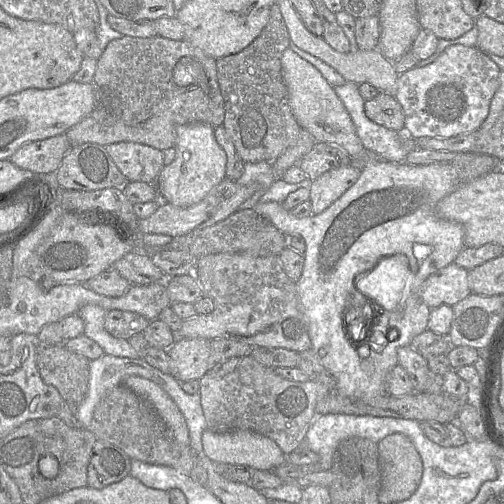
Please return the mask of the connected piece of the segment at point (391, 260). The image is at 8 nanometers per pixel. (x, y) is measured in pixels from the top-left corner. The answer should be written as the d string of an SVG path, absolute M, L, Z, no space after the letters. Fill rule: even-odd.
M393 255L381 260L373 269L355 280L356 288L370 298L369 302L386 311L393 311L403 297L409 276L407 258Z

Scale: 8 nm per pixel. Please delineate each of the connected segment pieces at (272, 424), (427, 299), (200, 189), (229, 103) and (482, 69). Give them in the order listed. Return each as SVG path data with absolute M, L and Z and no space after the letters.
M251 355L240 359L229 374L213 377L206 373L199 379L201 406L207 429L215 433L248 430L272 439L285 453L290 454L302 442L316 417L315 407L330 388L321 382L291 381L262 365Z
M451 263L431 274L420 287L420 297L431 309L441 305L449 305L452 307L466 298L470 293L472 292L468 279L468 270L455 263Z
M206 123L180 125L176 129L176 157L156 180L162 202L188 207L200 202L225 177L227 157L215 139L214 127Z
M277 3L270 9L269 20L259 36L242 51L216 59L217 80L224 100L223 127L244 163L273 162L286 149L297 144L302 128L288 100L288 89L281 70L281 57L290 45L289 33Z
M457 44L447 47L431 64L399 74L394 96L405 115L404 132L417 140L453 137L479 128L499 87L500 72L487 53Z

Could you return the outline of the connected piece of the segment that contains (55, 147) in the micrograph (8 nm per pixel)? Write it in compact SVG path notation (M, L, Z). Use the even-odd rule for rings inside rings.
M66 134L27 142L9 160L17 167L43 176L54 175L71 145Z

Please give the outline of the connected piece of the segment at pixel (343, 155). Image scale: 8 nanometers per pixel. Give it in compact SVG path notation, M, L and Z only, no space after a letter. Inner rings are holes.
M316 142L312 149L303 156L298 166L311 181L323 173L352 164L353 161L346 151L336 145Z

